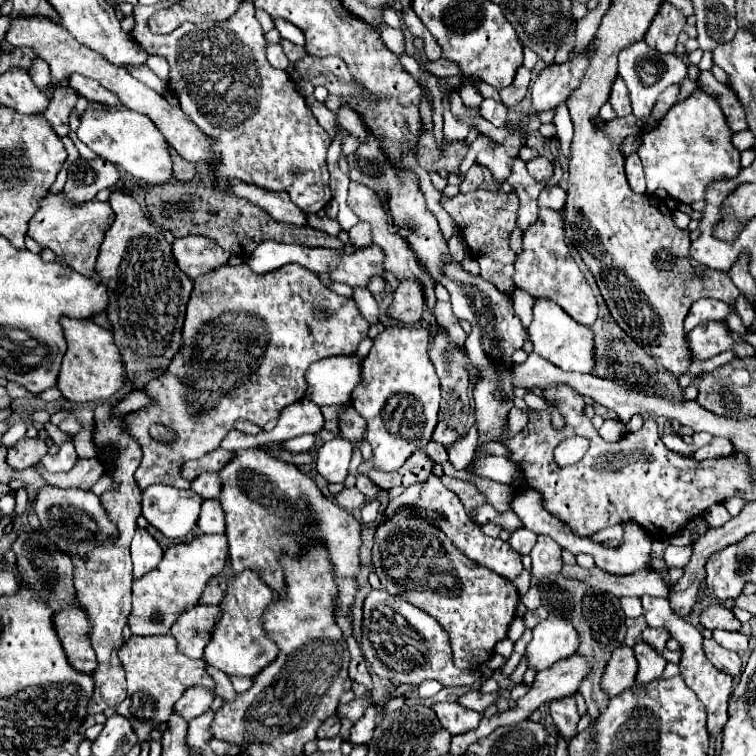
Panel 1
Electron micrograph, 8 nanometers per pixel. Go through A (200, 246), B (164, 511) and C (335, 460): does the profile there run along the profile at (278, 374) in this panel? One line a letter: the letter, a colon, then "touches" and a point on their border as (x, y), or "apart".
A: touches (210, 271)
B: touches (166, 484)
C: apart

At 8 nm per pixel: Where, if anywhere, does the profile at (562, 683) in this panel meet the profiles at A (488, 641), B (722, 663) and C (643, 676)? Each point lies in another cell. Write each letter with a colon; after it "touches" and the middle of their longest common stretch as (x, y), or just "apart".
A: apart
B: apart
C: apart

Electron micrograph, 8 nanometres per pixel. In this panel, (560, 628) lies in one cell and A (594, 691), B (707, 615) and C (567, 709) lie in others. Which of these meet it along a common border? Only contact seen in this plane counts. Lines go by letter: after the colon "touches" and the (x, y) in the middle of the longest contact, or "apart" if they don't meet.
A: touches (572, 625)
B: apart
C: apart

